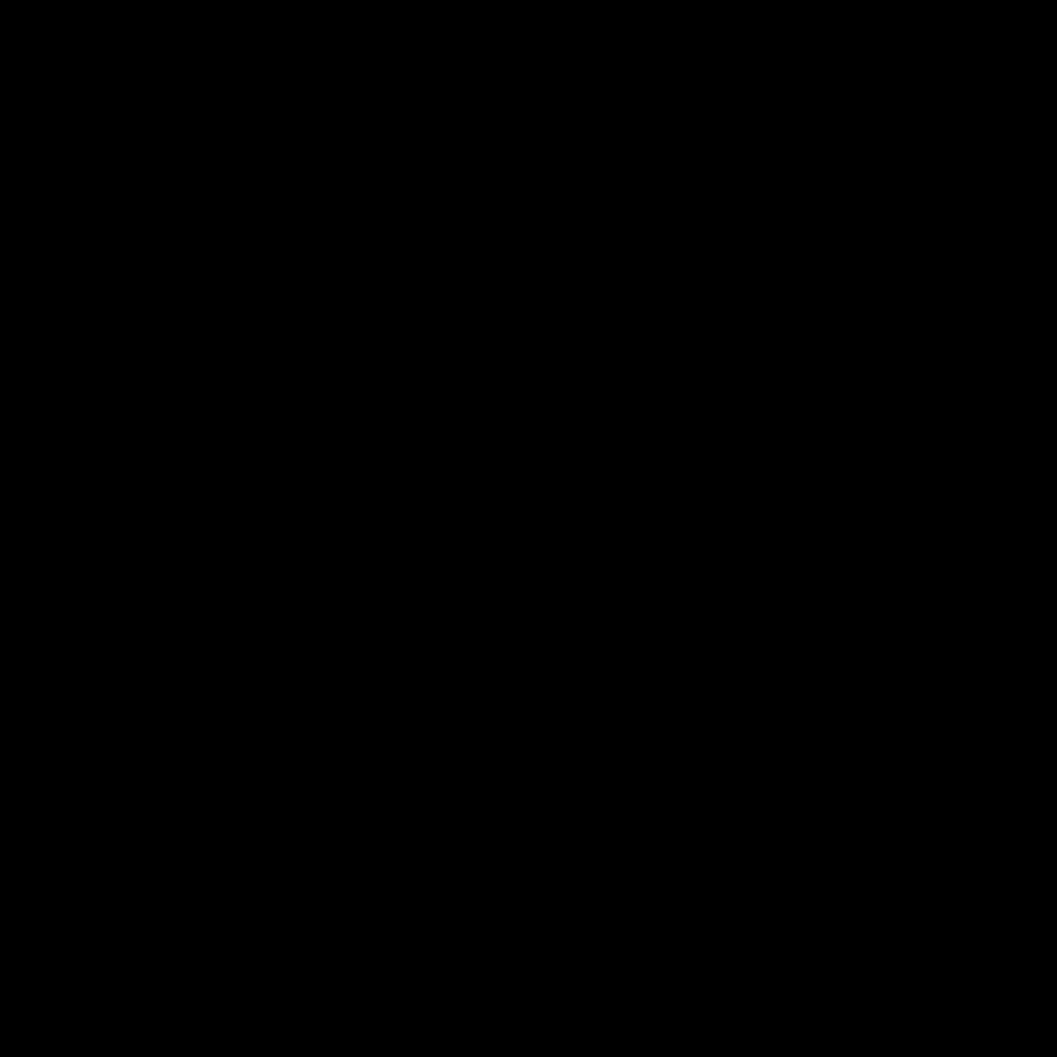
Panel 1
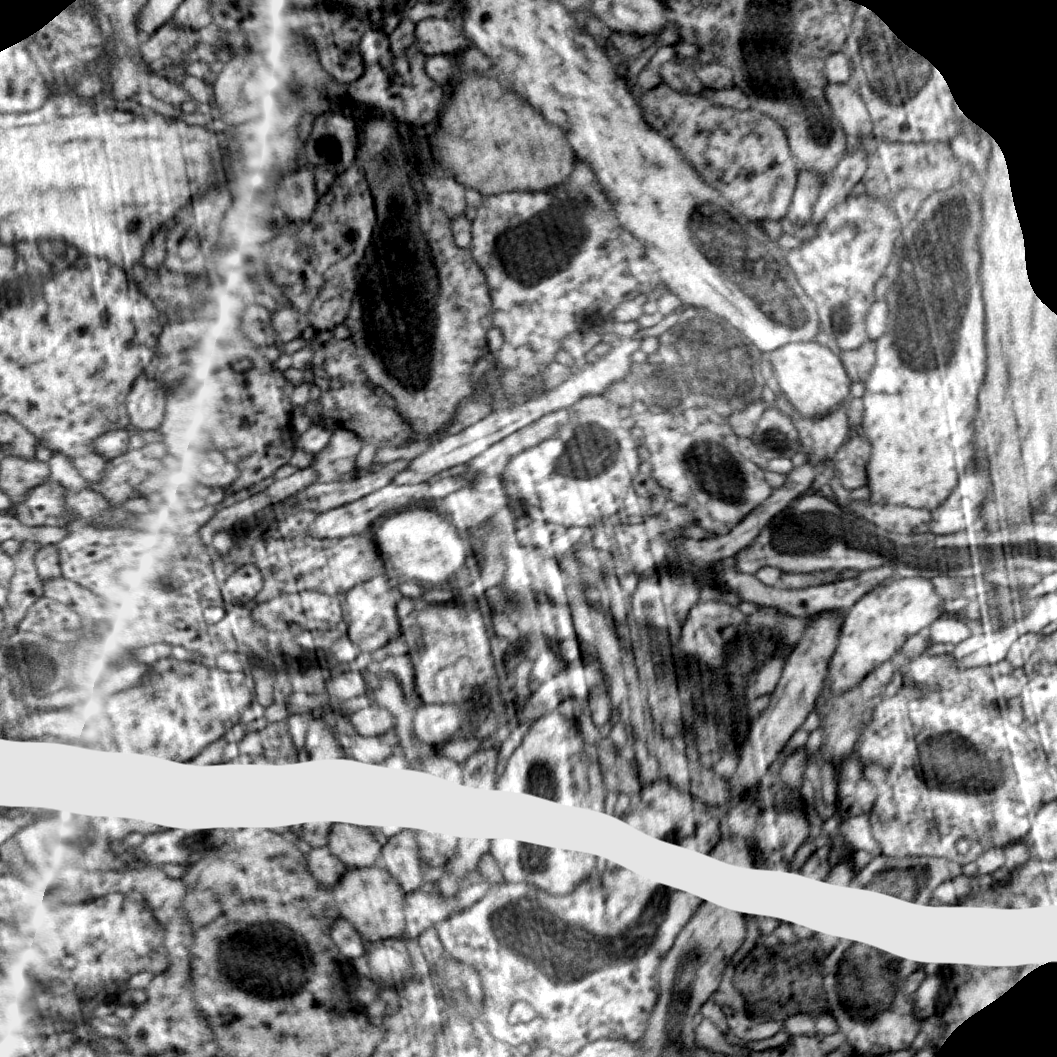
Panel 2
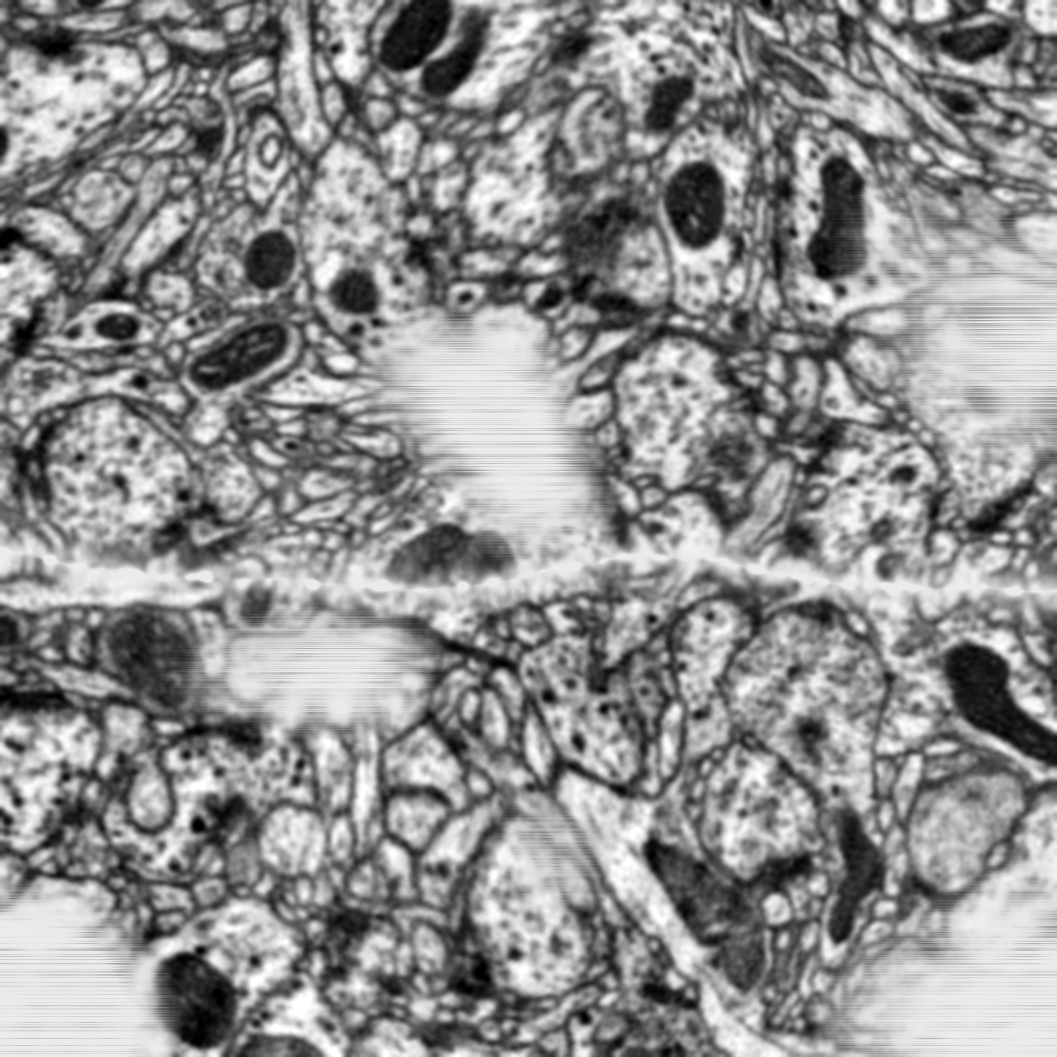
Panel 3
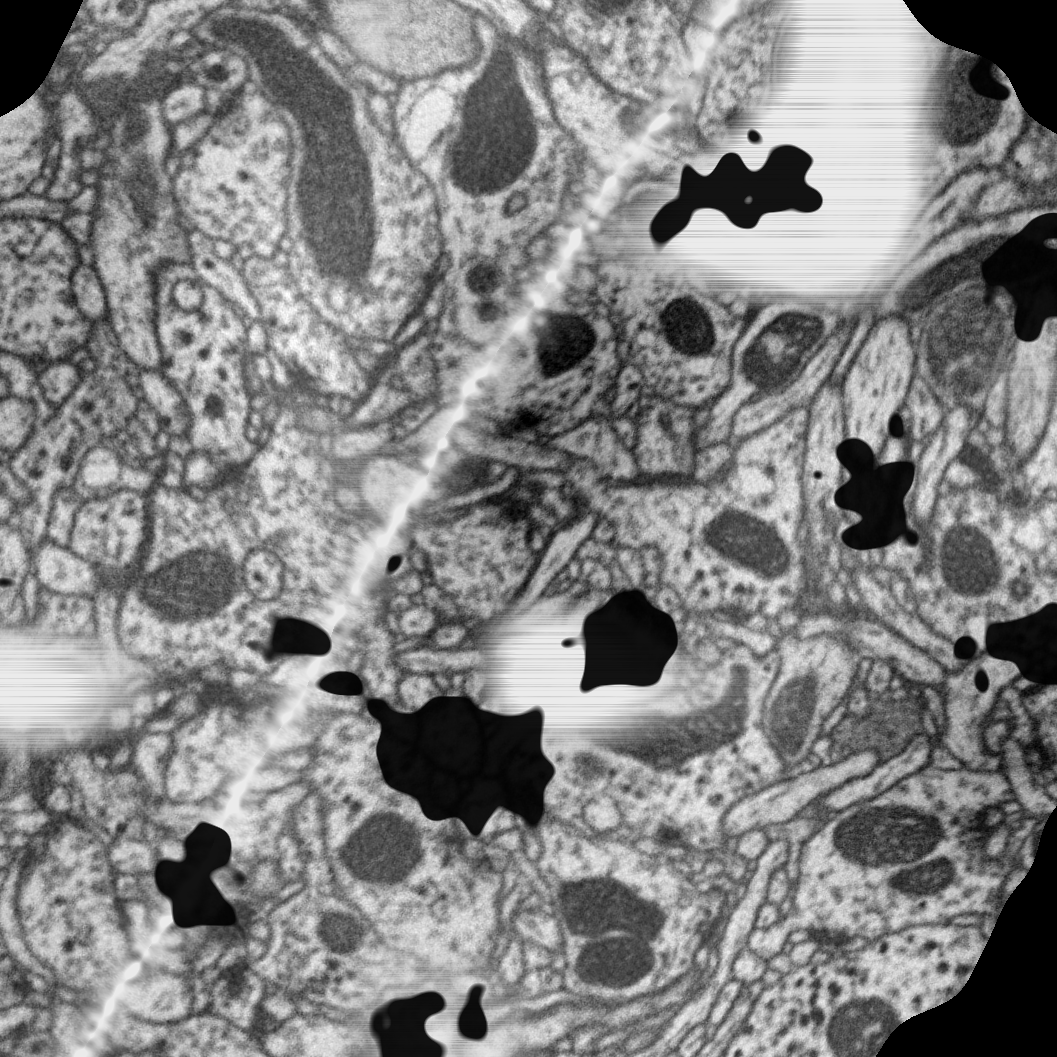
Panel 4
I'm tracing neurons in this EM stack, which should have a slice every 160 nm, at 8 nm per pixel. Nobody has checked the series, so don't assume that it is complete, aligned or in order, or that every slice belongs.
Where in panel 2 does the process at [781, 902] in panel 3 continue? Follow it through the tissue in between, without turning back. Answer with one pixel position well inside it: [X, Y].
[295, 193]

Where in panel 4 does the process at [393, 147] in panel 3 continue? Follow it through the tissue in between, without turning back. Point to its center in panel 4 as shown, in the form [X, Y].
[539, 928]

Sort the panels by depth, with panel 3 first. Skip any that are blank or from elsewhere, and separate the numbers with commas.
3, 4, 2

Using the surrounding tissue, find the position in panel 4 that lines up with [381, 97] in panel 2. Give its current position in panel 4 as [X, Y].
[272, 9]

